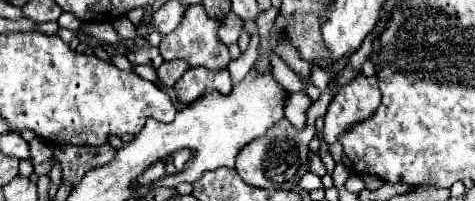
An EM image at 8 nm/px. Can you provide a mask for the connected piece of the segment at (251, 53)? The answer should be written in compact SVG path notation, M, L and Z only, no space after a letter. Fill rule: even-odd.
M252 33L252 37L250 37L250 47L242 53L240 59L230 61L228 71L230 71L230 75L232 75L234 85L236 85L236 81L242 81L242 79L248 75L248 71L254 67L256 59L258 59L258 43L260 43L260 35L258 35L258 33Z

